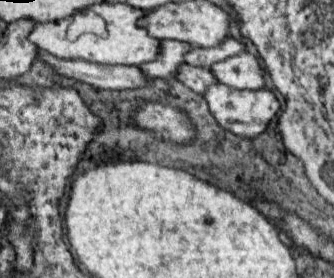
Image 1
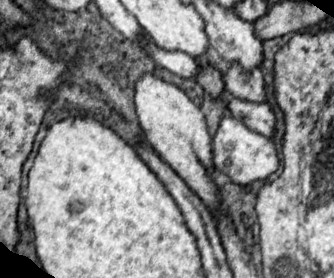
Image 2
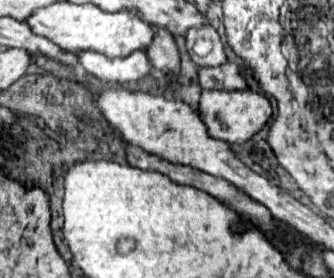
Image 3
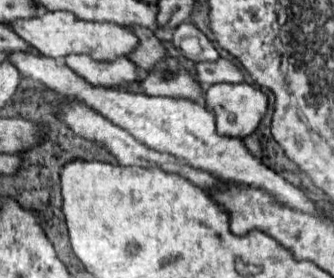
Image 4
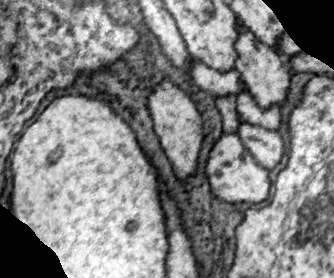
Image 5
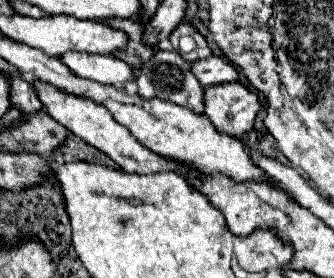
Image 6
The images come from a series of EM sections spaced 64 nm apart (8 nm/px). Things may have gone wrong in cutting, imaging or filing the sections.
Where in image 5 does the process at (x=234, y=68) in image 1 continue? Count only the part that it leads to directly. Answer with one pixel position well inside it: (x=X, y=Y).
(x=265, y=146)

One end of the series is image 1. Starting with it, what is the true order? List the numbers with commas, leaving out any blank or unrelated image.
1, 5, 2, 3, 4, 6

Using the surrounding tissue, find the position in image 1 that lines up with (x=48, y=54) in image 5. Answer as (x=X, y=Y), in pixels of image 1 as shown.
(x=27, y=170)

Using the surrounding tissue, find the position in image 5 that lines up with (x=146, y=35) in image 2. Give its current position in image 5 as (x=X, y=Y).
(x=175, y=33)

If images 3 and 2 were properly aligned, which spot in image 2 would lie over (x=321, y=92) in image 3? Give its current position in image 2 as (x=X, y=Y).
(x=325, y=176)

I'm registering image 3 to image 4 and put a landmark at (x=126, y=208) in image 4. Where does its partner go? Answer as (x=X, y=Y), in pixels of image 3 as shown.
(x=124, y=208)

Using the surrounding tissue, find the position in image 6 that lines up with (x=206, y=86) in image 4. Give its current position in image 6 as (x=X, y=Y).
(x=202, y=87)

